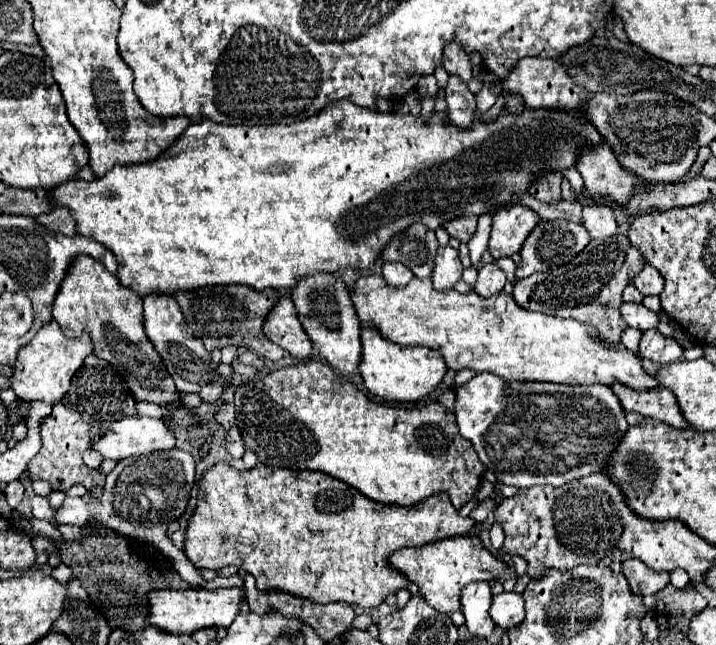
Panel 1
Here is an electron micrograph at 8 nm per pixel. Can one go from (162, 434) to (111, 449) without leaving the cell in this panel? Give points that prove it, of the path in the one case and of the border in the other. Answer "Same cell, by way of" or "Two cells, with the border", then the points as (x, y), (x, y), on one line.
Same cell, by way of (132, 430)

